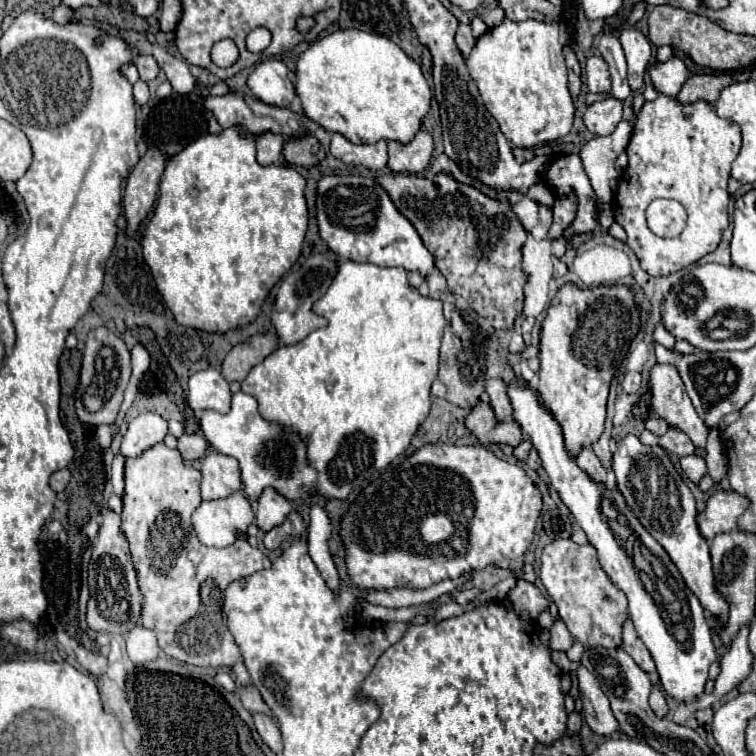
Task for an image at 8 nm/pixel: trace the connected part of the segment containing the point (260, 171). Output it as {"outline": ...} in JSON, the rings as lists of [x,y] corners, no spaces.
{"outline":[[[234,127],[220,135],[204,135],[174,155],[160,179],[160,197],[150,219],[142,255],[160,295],[184,327],[226,333],[256,319],[260,303],[300,255],[308,229],[304,177],[294,167],[262,167],[256,161],[254,139],[240,137]]]}

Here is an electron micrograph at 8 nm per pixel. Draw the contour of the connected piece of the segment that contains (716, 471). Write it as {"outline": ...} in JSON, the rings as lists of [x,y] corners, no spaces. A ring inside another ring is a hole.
{"outline":[[[712,429],[708,435],[708,445],[706,445],[706,465],[708,465],[708,475],[712,477],[714,483],[720,483],[726,477],[726,455],[720,439],[720,431]]]}

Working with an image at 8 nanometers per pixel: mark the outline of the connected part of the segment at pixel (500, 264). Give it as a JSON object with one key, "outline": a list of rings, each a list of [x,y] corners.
{"outline":[[[384,173],[378,175],[376,181],[390,193],[396,209],[414,225],[418,235],[422,237],[426,249],[432,253],[436,267],[448,281],[452,293],[456,293],[468,307],[478,313],[480,317],[488,319],[494,329],[512,329],[512,323],[522,315],[522,301],[524,301],[524,283],[526,277],[520,269],[520,247],[526,241],[526,231],[518,223],[512,205],[508,201],[494,201],[482,195],[478,189],[462,185],[454,181],[446,173],[434,175],[434,179],[416,177],[416,175],[402,175],[402,173]]]}

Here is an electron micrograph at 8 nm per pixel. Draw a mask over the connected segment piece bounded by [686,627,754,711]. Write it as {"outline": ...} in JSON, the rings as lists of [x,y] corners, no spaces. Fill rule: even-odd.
{"outline":[[[742,627],[740,633],[736,635],[736,639],[732,641],[730,649],[724,651],[724,655],[722,655],[720,675],[716,679],[714,693],[702,693],[702,697],[696,697],[694,701],[686,703],[686,707],[690,711],[710,707],[712,703],[716,703],[722,695],[726,695],[728,691],[738,687],[750,675],[752,663],[754,663],[754,655],[748,649],[748,627]]]}

